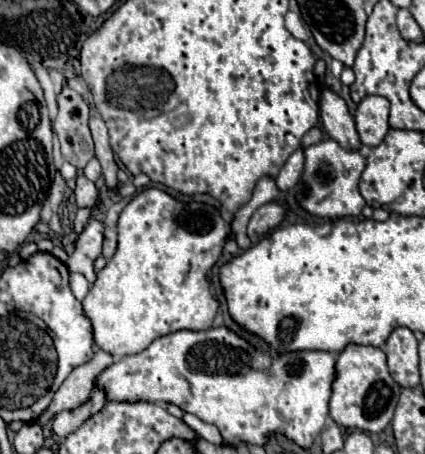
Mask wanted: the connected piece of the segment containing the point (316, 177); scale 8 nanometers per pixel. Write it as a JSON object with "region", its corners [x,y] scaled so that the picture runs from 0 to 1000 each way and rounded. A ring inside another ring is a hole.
{"region":[[[765,304],[751,317],[718,326],[718,374],[713,401],[727,410],[727,427],[718,436],[704,432],[708,454],[760,480],[812,480],[812,476],[845,476],[859,441],[845,427],[845,392],[859,370],[859,348],[845,335],[802,326],[788,308]]]}

